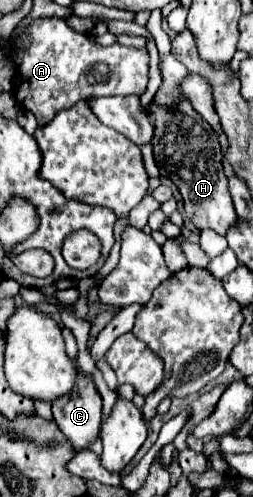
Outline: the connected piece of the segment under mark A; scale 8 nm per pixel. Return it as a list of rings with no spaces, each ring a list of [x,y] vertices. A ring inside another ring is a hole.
[[[61,18],[35,20],[25,34],[31,38],[31,46],[23,54],[19,66],[17,100],[23,108],[35,114],[39,126],[49,124],[57,112],[71,108],[85,96],[141,96],[147,90],[147,50],[121,44],[99,46],[89,34],[79,34],[71,30]]]

